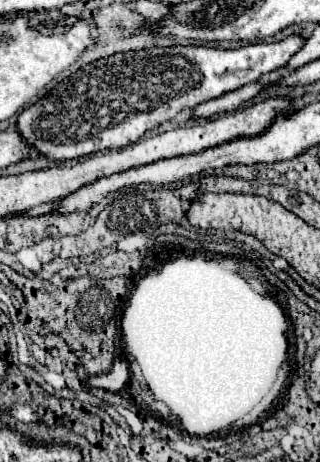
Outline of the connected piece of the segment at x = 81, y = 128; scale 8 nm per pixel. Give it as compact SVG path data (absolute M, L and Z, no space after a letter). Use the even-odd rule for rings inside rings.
M288 36L274 44L246 44L234 50L206 48L206 46L170 46L170 48L148 48L138 52L124 52L102 58L88 64L54 86L44 98L20 112L16 128L22 140L48 160L72 160L88 154L96 154L110 148L126 148L142 138L144 132L172 120L178 112L194 108L202 102L214 100L226 92L238 90L250 82L256 82L262 74L282 68L302 46L300 36Z

